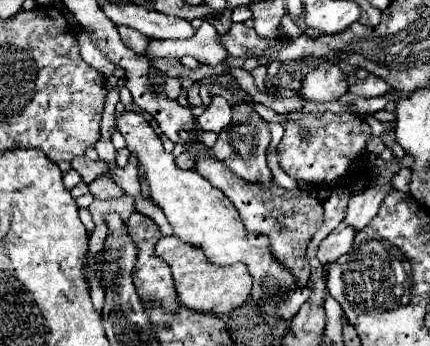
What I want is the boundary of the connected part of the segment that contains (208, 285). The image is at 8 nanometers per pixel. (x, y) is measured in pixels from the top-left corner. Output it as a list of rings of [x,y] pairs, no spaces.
[[[160,237],[160,241],[154,247],[154,255],[166,261],[172,269],[172,279],[174,287],[178,293],[178,299],[184,307],[198,311],[198,313],[210,313],[210,315],[220,315],[228,313],[236,307],[240,307],[252,287],[252,277],[244,265],[230,265],[230,267],[216,267],[206,261],[202,249],[196,249],[188,243],[182,243],[178,237]]]

